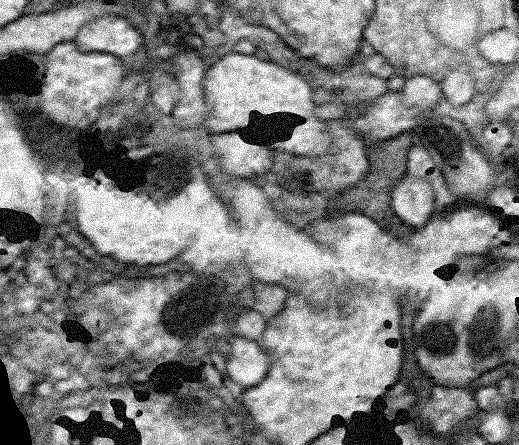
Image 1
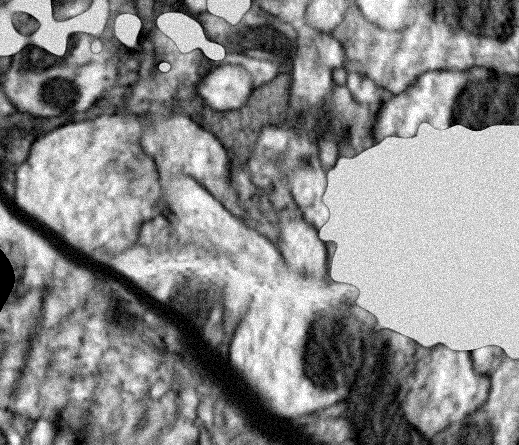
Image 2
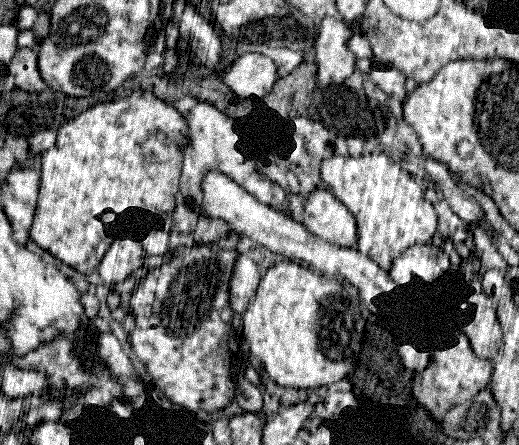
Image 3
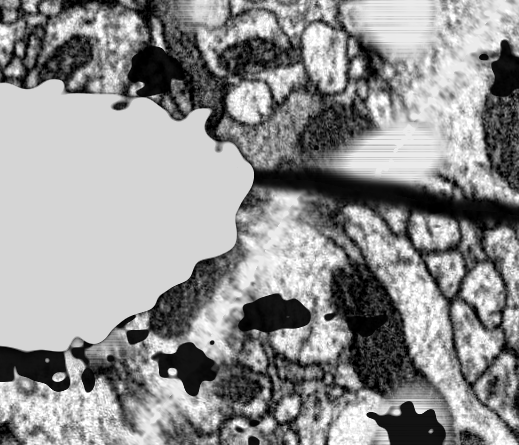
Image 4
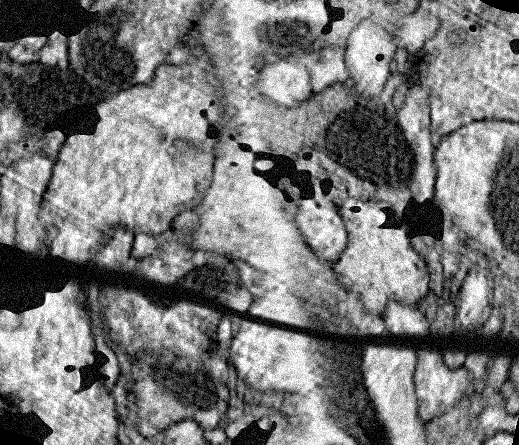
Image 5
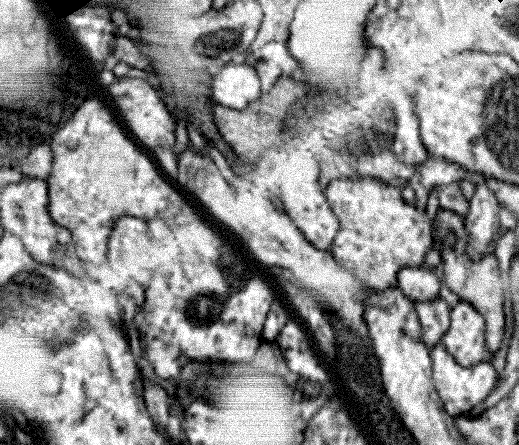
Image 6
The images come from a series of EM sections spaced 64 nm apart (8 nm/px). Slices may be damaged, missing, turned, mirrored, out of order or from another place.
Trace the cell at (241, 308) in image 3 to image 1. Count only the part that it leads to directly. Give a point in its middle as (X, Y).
(216, 250)

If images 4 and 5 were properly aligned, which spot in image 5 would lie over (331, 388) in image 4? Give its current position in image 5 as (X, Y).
(287, 415)

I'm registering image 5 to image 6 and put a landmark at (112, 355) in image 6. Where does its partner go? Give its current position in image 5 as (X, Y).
(72, 304)

